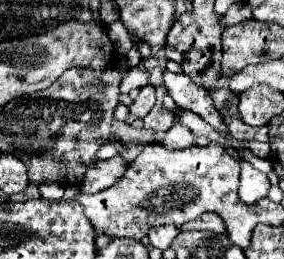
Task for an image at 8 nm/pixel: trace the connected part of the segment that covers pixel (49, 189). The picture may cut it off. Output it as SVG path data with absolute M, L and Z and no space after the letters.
M42 181L38 189L40 189L40 195L50 201L58 201L58 197L62 197L62 191L64 191L64 187L56 181Z

